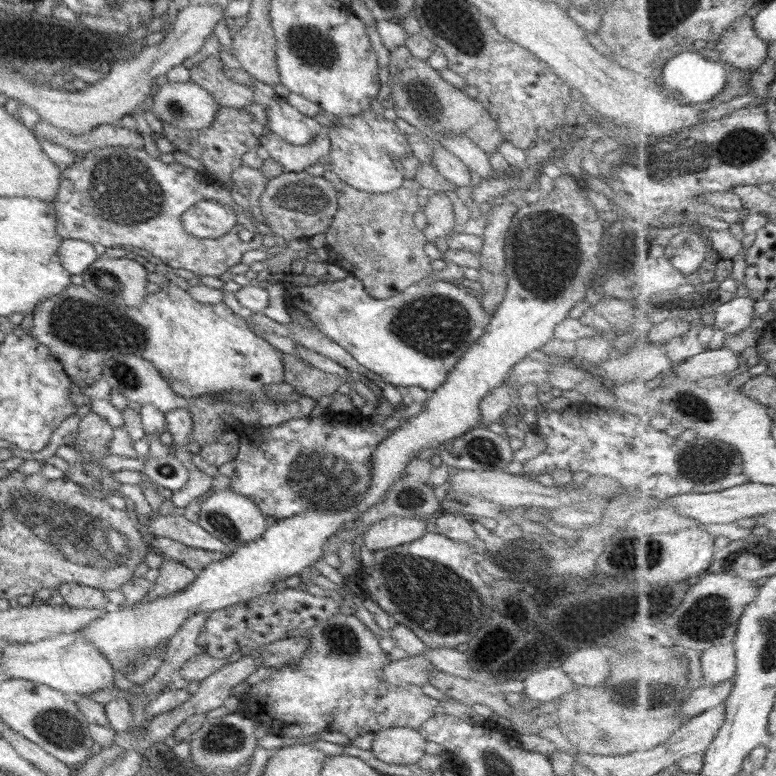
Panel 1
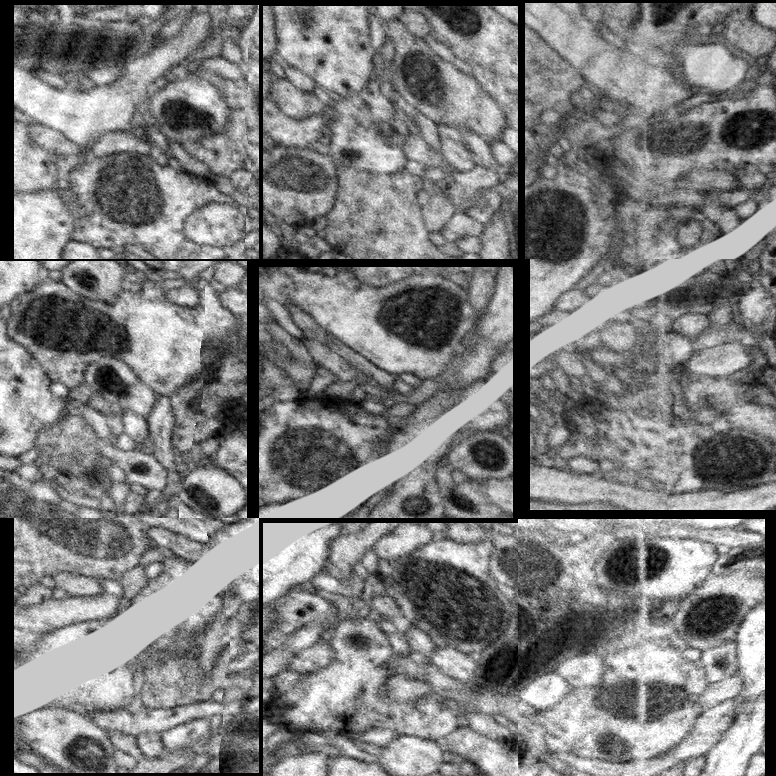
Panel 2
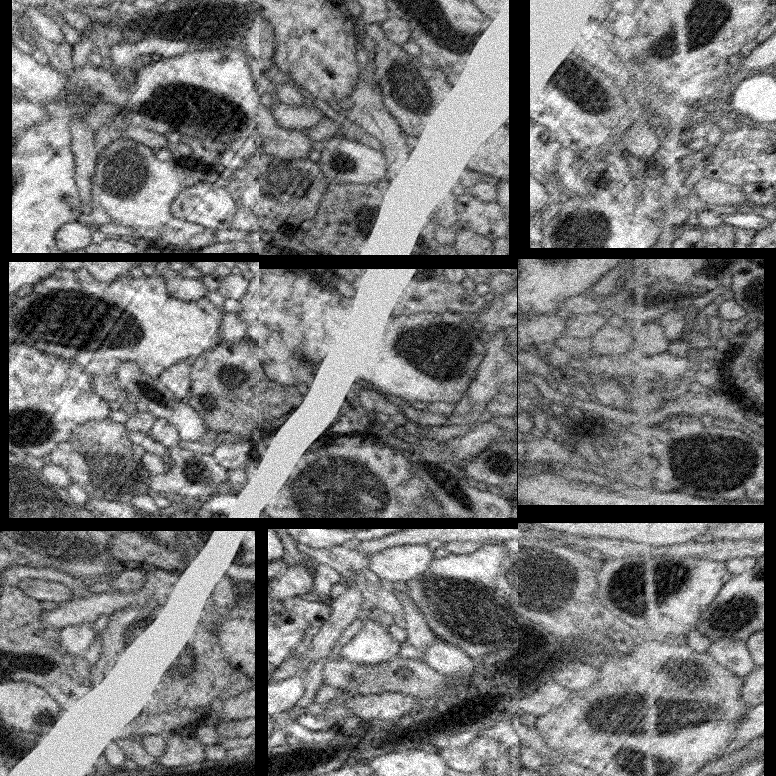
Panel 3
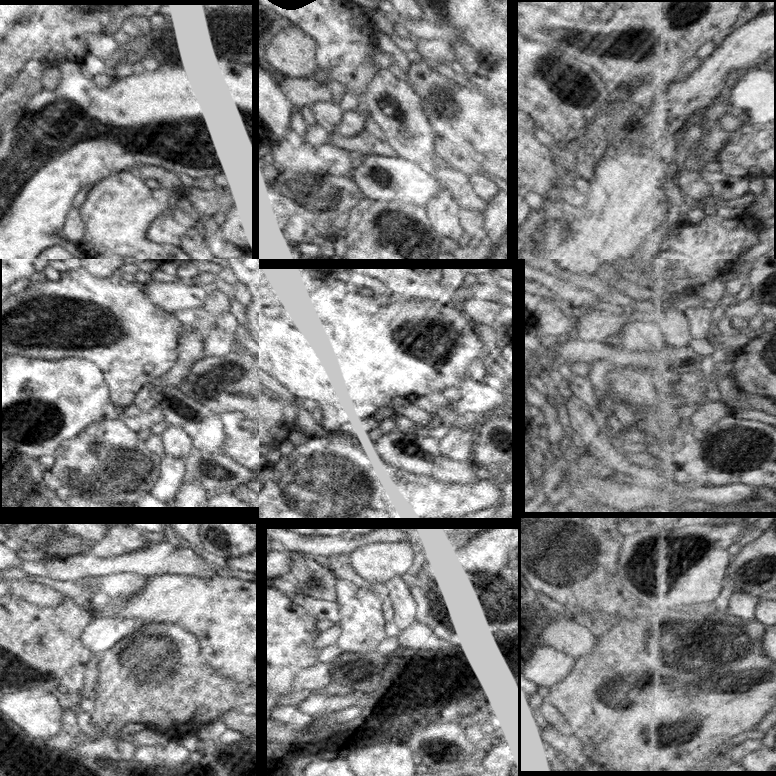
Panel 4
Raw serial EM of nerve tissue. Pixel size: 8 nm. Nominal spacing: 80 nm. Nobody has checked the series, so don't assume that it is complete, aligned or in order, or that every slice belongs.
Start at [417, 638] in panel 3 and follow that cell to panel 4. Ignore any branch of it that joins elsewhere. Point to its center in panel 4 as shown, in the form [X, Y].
[405, 611]

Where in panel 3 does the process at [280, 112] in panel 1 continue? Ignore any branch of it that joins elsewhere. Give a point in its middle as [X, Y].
[302, 118]

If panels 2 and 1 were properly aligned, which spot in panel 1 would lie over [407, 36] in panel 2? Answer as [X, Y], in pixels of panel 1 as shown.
[414, 61]

